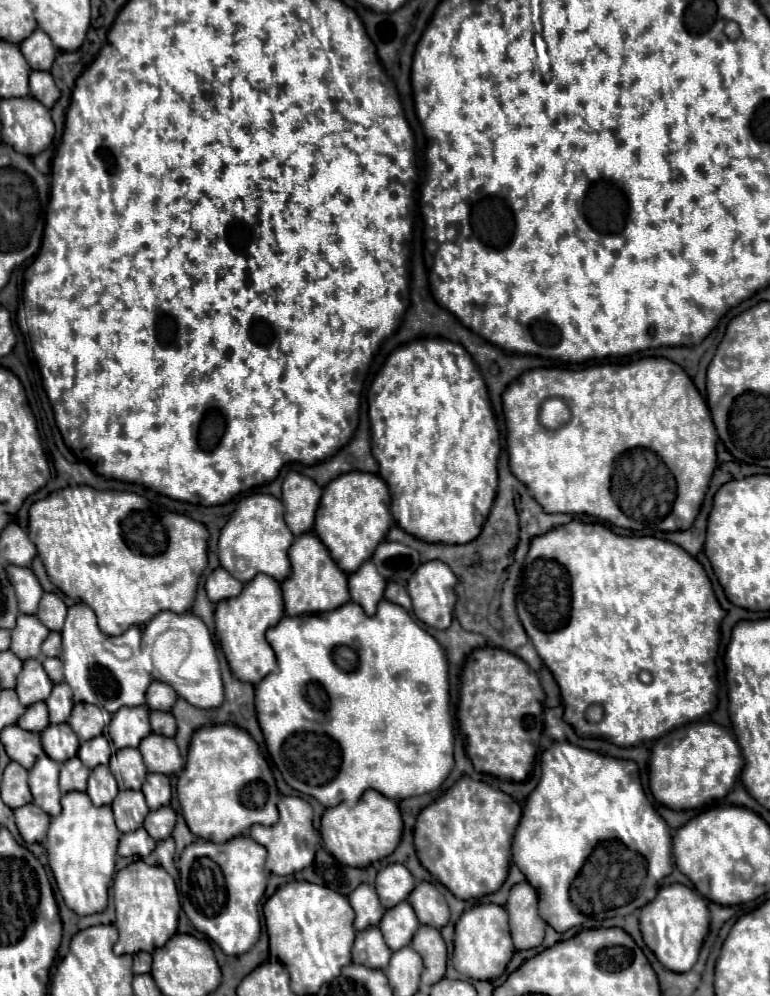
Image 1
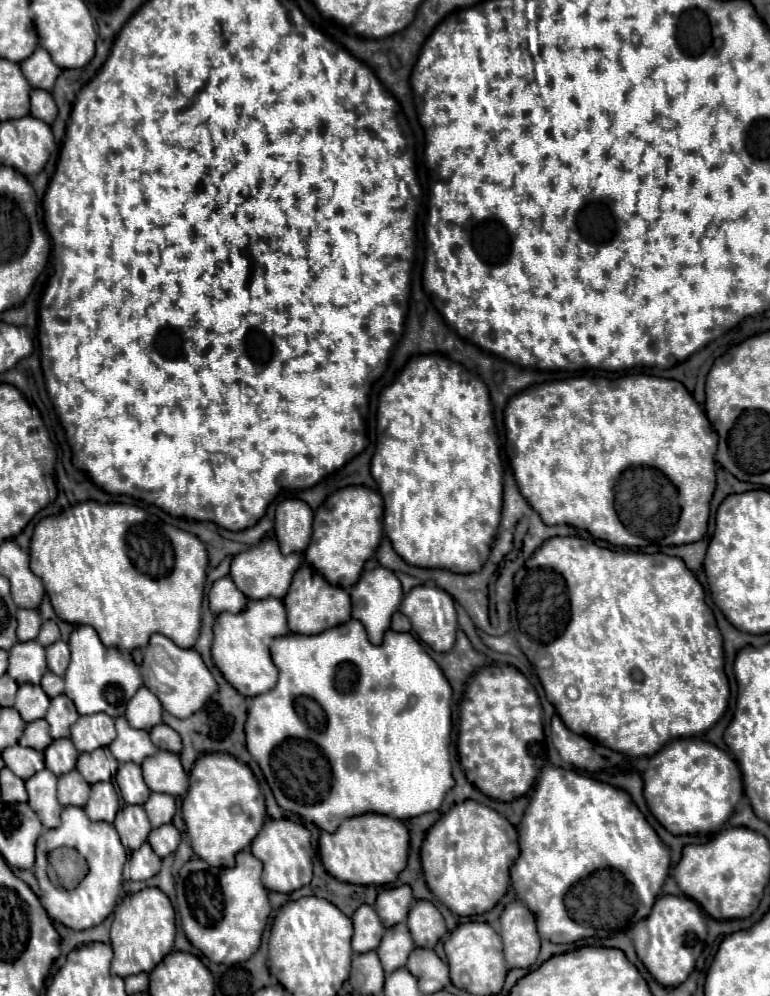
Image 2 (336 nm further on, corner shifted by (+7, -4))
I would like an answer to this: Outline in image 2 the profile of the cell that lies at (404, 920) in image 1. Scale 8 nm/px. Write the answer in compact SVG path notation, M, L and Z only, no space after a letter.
M404 922L392 926L386 930L376 954L384 966L384 972L392 972L396 968L402 968L408 960L408 954L414 950L414 942L410 936L410 930Z

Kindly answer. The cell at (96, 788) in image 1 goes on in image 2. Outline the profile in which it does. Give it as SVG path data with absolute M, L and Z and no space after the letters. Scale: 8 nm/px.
M96 782L92 784L92 792L90 792L90 800L84 806L86 814L96 822L114 822L114 816L120 808L118 802L118 794L116 788L112 786L112 782Z

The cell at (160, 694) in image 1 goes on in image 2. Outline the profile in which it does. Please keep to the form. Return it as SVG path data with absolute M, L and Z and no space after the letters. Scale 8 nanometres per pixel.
M140 686L138 692L130 698L124 716L128 718L130 726L150 730L162 722L162 704L146 686Z

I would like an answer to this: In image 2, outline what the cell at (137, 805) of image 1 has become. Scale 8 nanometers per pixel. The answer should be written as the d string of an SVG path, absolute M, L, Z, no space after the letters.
M142 806L120 808L116 814L116 820L114 820L114 826L122 838L122 844L128 850L136 850L142 842L146 842L146 836L152 830Z

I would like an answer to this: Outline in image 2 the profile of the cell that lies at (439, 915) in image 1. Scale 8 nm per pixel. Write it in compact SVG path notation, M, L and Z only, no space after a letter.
M416 900L408 912L408 928L416 946L434 948L434 944L446 934L446 924L436 906L428 900Z

